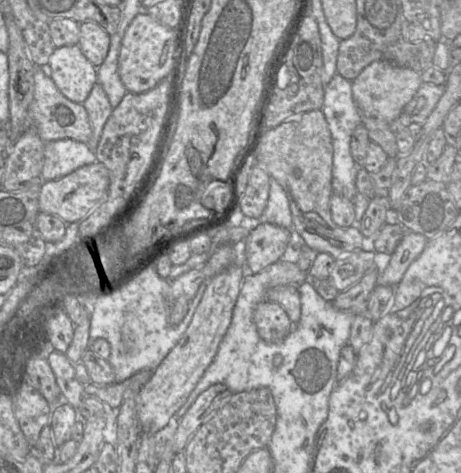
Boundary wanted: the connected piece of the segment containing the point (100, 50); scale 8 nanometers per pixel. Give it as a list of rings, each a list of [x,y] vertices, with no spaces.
[[[94,21],[83,22],[80,24],[78,46],[84,56],[98,68],[108,54],[110,35]]]

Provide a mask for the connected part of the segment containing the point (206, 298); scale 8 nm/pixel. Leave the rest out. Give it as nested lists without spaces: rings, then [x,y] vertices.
[[[232,264],[212,277],[198,304],[192,320],[175,347],[154,370],[152,377],[142,387],[137,398],[137,414],[144,434],[154,434],[167,425],[170,418],[187,401],[205,370],[213,361],[232,320],[243,278],[244,266]]]

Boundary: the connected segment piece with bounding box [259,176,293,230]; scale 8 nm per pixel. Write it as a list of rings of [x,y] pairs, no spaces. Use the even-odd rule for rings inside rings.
[[[270,176],[269,195],[260,223],[268,222],[288,230],[293,229],[287,195],[276,179]]]

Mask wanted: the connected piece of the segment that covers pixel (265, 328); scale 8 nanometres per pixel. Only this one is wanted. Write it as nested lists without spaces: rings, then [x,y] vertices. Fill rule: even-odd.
[[[268,299],[256,306],[253,321],[259,336],[269,343],[282,341],[294,327],[284,308]]]

